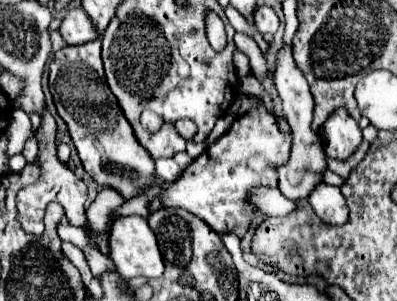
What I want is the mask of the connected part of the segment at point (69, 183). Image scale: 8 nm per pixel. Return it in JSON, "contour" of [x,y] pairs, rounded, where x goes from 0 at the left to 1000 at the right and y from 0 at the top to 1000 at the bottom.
{"contour":[[[121,365],[106,372],[106,405],[101,425],[91,432],[91,465],[96,465],[96,551],[101,551],[101,585],[91,598],[91,611],[81,618],[60,618],[50,625],[40,671],[45,671],[45,731],[55,744],[55,757],[86,784],[106,777],[111,757],[111,698],[121,684],[126,664],[141,664],[161,684],[166,718],[176,731],[181,751],[207,751],[217,757],[217,718],[212,718],[212,671],[217,671],[217,611],[166,551],[141,525],[141,405],[126,385]]]}

